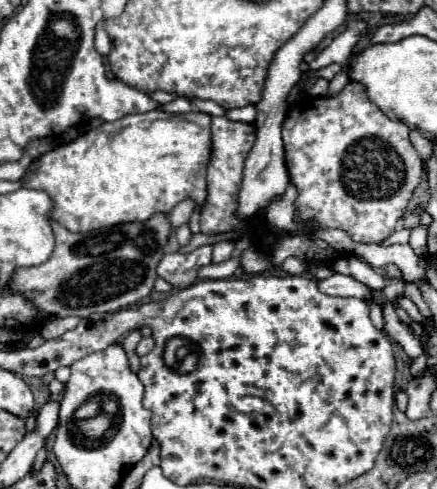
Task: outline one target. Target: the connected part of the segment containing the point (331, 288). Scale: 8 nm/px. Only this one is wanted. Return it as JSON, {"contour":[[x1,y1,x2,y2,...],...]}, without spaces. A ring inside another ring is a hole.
{"contour":[[331,275,327,279,321,279,319,283,319,289,327,295,341,295,341,297,359,297,359,299,367,299,369,295,373,295,379,303,383,303,381,299,381,293,375,293,371,289,367,289,363,283,355,281,353,277,347,277,347,275]]}

